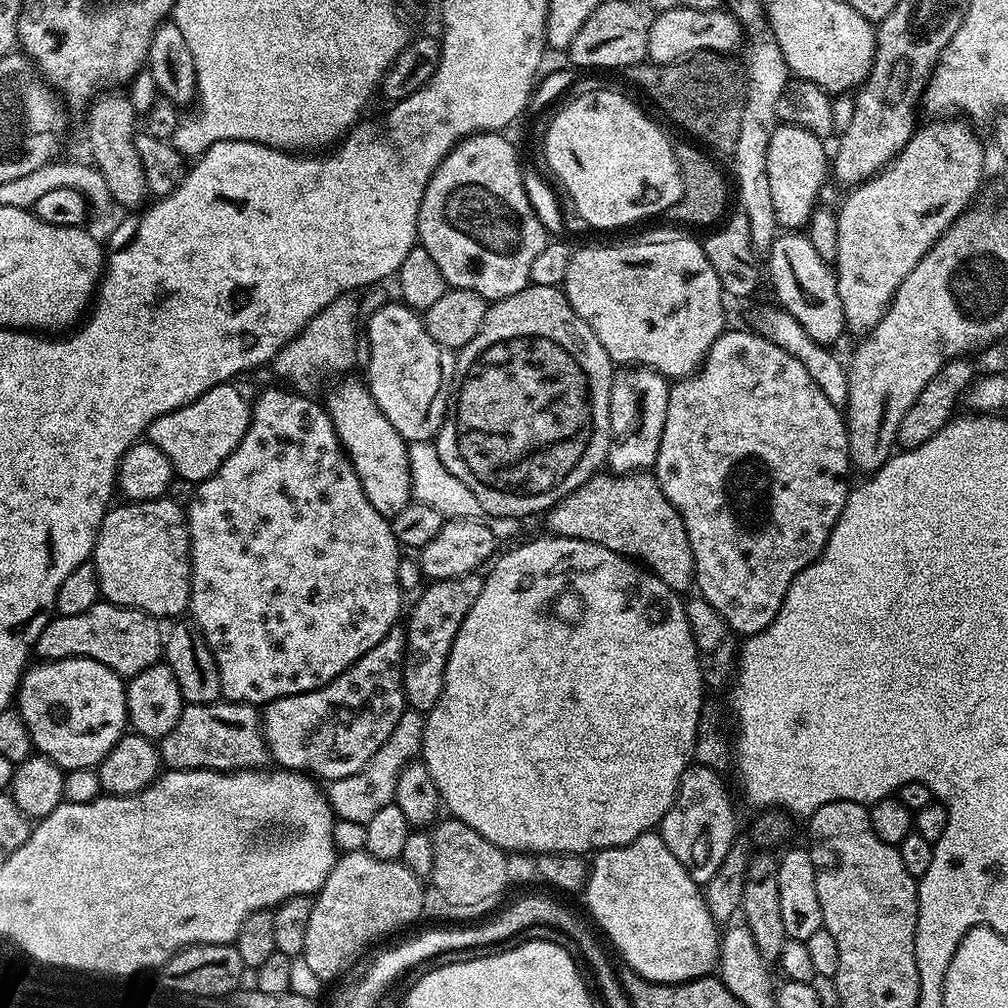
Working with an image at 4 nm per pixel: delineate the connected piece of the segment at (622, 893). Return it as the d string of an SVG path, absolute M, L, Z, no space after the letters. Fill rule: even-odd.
M655 831L644 832L634 838L634 842L617 848L599 849L591 857L583 896L589 914L596 919L595 927L600 927L612 939L613 946L624 959L623 963L645 980L653 984L685 984L687 980L709 975L717 967L722 932L706 906L705 893L701 885L690 878L682 862L670 854L670 846L666 846Z

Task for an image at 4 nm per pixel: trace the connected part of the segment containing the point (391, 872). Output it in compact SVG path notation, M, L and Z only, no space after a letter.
M367 850L348 852L337 859L330 870L326 882L315 893L310 923L306 930L306 946L302 958L314 974L318 974L321 982L328 982L335 976L340 976L375 940L412 924L424 912L424 888L421 877L413 874L405 864L399 860L383 860L374 858Z

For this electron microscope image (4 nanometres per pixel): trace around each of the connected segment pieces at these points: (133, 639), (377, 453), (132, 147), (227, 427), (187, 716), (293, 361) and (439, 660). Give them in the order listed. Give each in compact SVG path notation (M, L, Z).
M97 602L94 606L90 606L90 610L86 610L82 614L57 615L49 620L42 630L42 634L38 634L34 652L35 655L40 655L37 657L44 660L66 660L74 656L85 656L110 666L110 670L114 670L119 676L131 678L137 676L142 670L146 670L150 665L157 663L164 655L166 636L162 628L160 632L160 628L156 624L159 624L157 617L139 612L137 608L119 608L117 604Z
M352 378L341 379L344 381L329 394L326 411L332 419L340 445L362 482L362 490L370 506L374 506L378 514L391 518L414 500L412 471L408 465L410 444L402 438L402 434L398 434L398 430L394 430L394 426L390 426L390 418L378 410L378 402L374 402L367 383L363 379L348 379Z
M120 90L105 91L93 99L86 115L88 115L88 148L92 151L91 163L100 171L100 176L106 182L117 205L120 203L122 207L128 208L124 210L139 209L145 203L144 196L147 197L149 191L146 174L142 170L142 160L138 158L136 149L138 113L131 104L130 96Z
M232 382L214 386L194 402L152 420L146 439L170 458L175 475L197 482L205 480L234 454L252 421L250 400L236 386Z
M243 702L185 704L178 722L174 722L174 730L158 741L163 767L168 770L205 768L215 772L239 772L241 768L267 765L270 757L260 717L261 713L253 705Z
M355 295L339 296L326 306L317 316L312 318L307 326L300 331L299 336L289 340L282 350L278 350L274 367L280 376L292 380L291 387L301 394L315 393L316 383L331 372L348 374L356 364L356 323L360 320L360 304Z
M480 574L434 580L417 598L406 623L408 652L404 656L404 698L409 709L426 714L438 702L454 638L466 614L470 614L470 606L474 606L478 594L482 594L483 585L484 576Z

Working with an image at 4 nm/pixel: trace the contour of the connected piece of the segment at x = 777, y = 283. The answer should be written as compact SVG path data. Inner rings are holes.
M784 230L772 239L766 253L766 278L772 282L779 307L794 314L802 330L806 330L814 342L832 346L840 335L845 335L842 298L838 298L833 265L814 251L810 238L803 231Z

